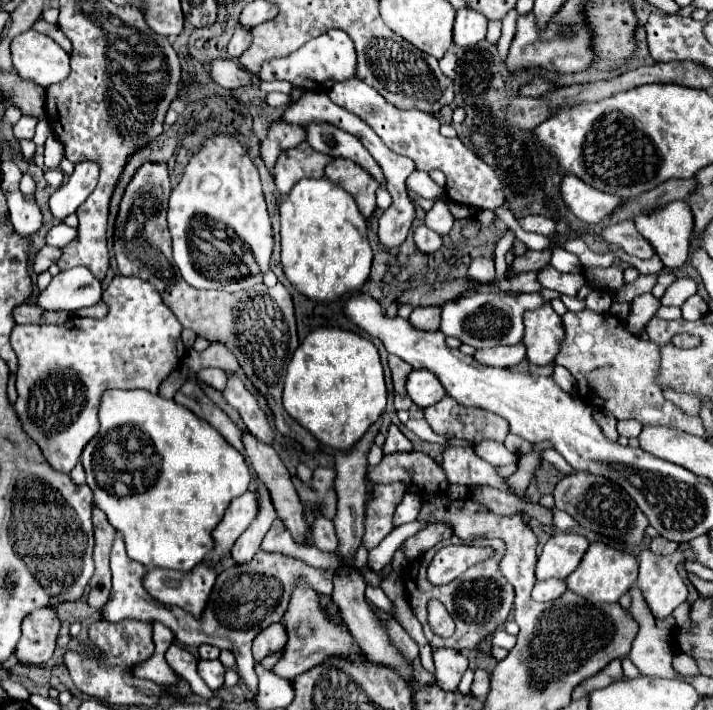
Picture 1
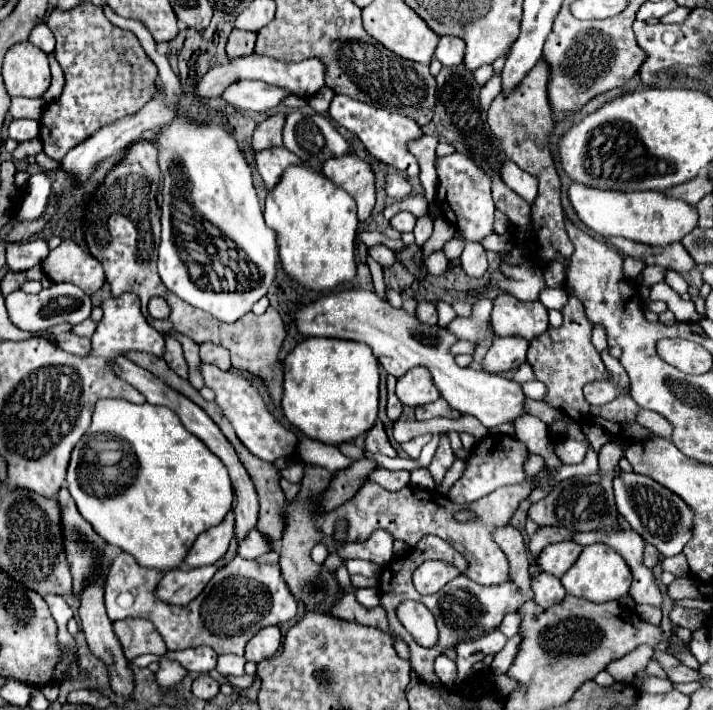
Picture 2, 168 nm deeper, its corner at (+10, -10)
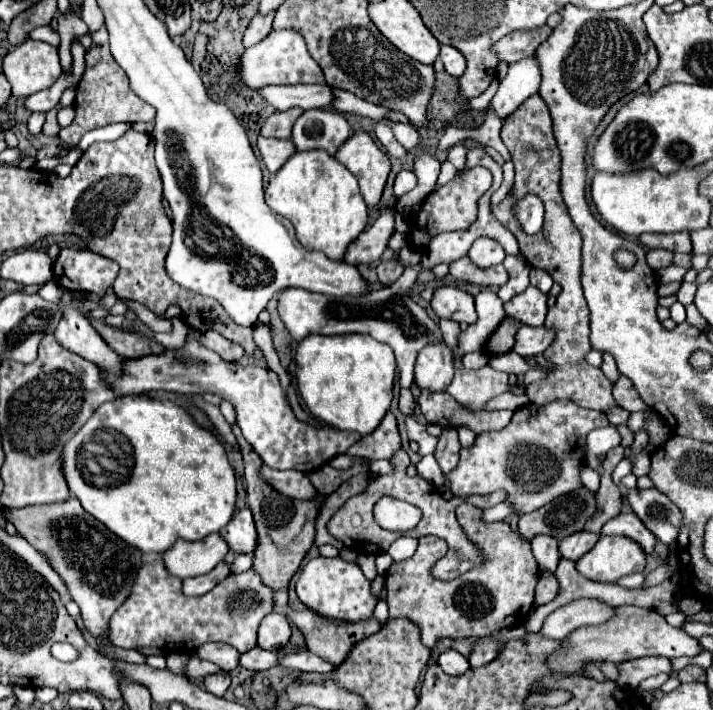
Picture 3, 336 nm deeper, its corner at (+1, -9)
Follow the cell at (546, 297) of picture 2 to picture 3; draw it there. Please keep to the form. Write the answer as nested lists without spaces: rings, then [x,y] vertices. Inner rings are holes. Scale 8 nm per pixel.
[[[531,268],[531,286],[539,288],[541,292],[549,292],[551,286],[553,286],[553,278],[545,272],[545,270],[539,270],[539,268]]]

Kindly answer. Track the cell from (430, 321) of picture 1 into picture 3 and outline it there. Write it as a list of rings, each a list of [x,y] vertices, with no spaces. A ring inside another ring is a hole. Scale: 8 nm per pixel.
[[[455,286],[437,288],[431,300],[431,308],[439,318],[449,318],[467,324],[473,324],[477,320],[473,296]]]

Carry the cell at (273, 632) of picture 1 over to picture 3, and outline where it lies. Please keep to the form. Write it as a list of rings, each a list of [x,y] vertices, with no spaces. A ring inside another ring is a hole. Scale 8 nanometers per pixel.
[[[271,612],[263,618],[259,626],[259,646],[265,650],[275,650],[287,646],[291,638],[291,626],[283,614]]]

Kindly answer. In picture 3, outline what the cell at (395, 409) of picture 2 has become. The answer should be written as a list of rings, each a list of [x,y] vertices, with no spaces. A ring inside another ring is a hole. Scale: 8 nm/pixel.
[[[401,388],[401,394],[399,394],[399,410],[401,410],[405,416],[409,416],[409,414],[413,414],[413,408],[415,408],[415,398],[413,398],[411,390]]]

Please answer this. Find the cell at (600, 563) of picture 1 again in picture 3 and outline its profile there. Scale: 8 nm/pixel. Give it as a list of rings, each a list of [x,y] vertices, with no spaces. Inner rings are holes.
[[[601,536],[599,542],[577,560],[577,570],[595,582],[615,582],[621,576],[643,572],[645,552],[627,536]]]

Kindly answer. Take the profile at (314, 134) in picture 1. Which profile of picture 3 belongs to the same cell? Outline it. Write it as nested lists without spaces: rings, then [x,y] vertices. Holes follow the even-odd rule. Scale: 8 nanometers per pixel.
[[[309,110],[299,116],[293,126],[293,142],[297,150],[321,148],[335,154],[349,138],[351,128],[343,114],[335,110]]]

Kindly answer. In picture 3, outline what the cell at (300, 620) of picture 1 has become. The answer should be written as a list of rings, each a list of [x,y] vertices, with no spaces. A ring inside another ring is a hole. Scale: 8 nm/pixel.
[[[189,654],[189,662],[187,662],[187,676],[189,678],[201,678],[201,676],[207,676],[207,674],[213,674],[213,672],[223,672],[219,670],[217,666],[213,666],[211,662],[205,662],[193,654]]]

